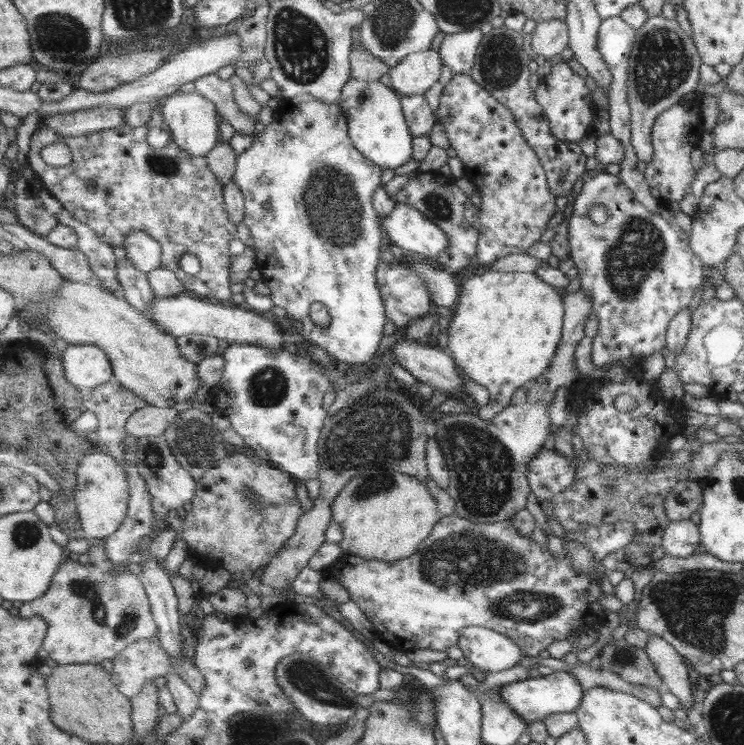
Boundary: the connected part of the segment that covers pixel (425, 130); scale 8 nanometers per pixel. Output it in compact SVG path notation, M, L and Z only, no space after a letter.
M403 95L401 103L405 118L408 119L409 128L414 136L430 136L433 126L438 123L438 118L425 99L425 95Z

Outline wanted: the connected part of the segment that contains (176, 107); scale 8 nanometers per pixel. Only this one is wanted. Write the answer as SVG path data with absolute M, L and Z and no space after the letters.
M196 91L190 94L174 93L166 98L161 106L164 110L165 122L168 122L168 130L171 139L193 156L209 156L213 150L221 143L219 124L221 116L216 110L216 105L205 96Z

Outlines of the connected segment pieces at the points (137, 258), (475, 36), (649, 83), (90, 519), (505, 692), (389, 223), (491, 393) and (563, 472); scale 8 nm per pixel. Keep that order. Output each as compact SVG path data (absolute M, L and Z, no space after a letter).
M132 230L123 247L126 256L141 272L150 273L162 267L162 246L144 230Z
M479 29L446 35L439 51L444 64L451 68L453 74L469 72L481 38Z
M663 16L648 17L640 28L634 30L633 47L629 51L626 78L626 102L629 106L630 145L635 156L646 164L652 157L650 132L655 117L675 105L689 92L695 90L698 83L698 68L702 63L692 40L681 31L675 19L667 20Z
M97 443L91 444L91 448L90 454L80 461L78 486L73 501L80 517L83 535L104 540L115 534L127 520L132 493L128 475L119 460L109 455L109 452Z
M554 671L547 676L528 677L524 680L501 685L500 698L524 720L525 724L543 721L551 713L574 713L582 695L582 688L576 678L567 671Z
M396 203L395 210L381 223L395 250L408 250L437 261L439 253L451 246L451 239L442 228L405 203Z
M487 269L479 273L479 275L475 274L471 278L467 278L461 287L462 289L460 290L460 295L454 309L454 316L451 319L449 331L447 332L448 351L456 360L456 364L464 371L464 376L467 376L469 380L472 380L475 384L479 384L479 386L483 386L487 390L489 403L483 407L476 407L476 415L479 418L491 420L505 405L509 404L511 393L516 388L529 384L539 375L542 375L549 366L561 334L562 316L564 313L562 309L562 295L559 296L554 287L545 284L545 282L530 272L497 272Z
M541 448L541 451L529 461L529 491L539 501L549 500L567 486L572 486L573 475L573 463L570 464L567 457L553 448Z

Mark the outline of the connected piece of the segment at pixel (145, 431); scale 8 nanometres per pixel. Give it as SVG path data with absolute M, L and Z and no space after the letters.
M147 404L136 410L128 420L126 431L137 439L149 436L163 436L165 429L176 423L180 412L173 408L163 408L157 405Z

